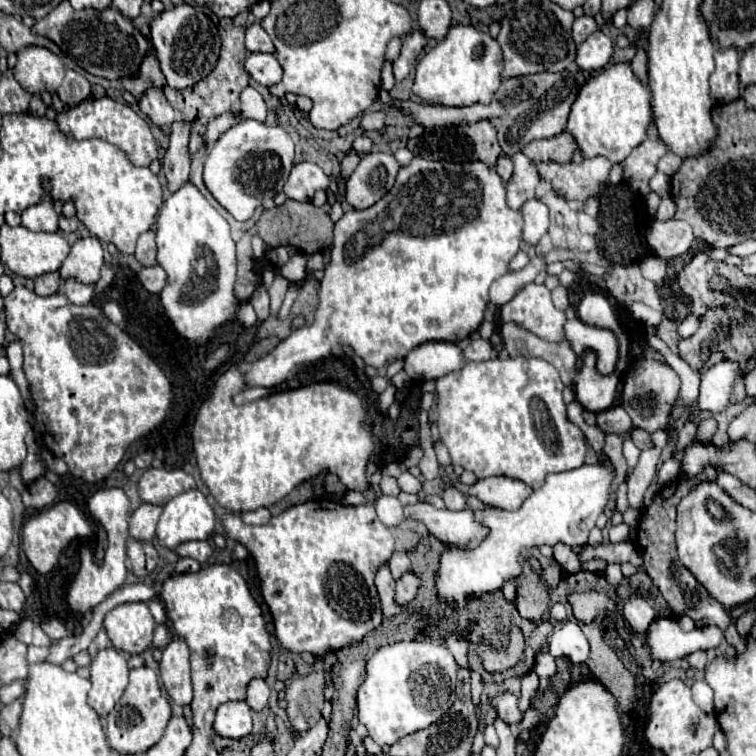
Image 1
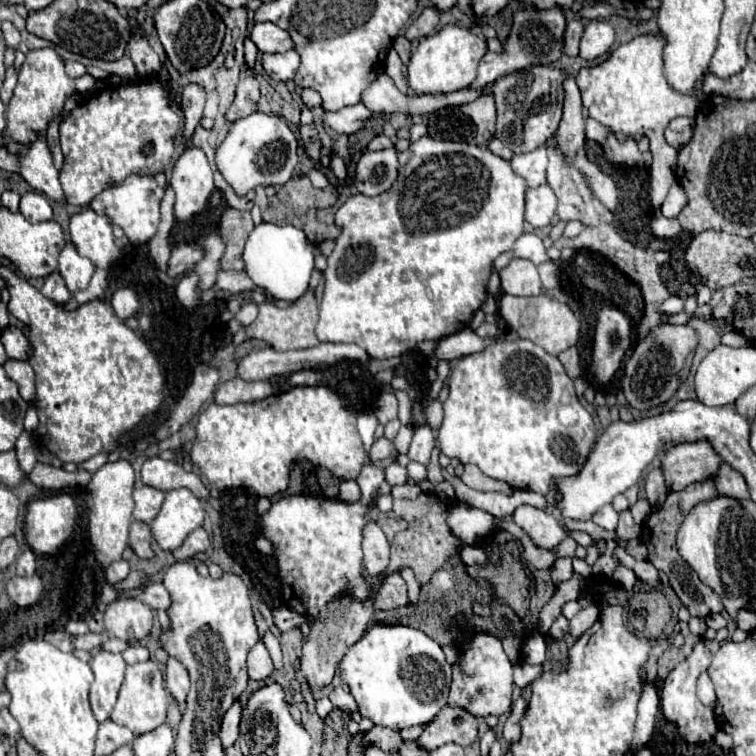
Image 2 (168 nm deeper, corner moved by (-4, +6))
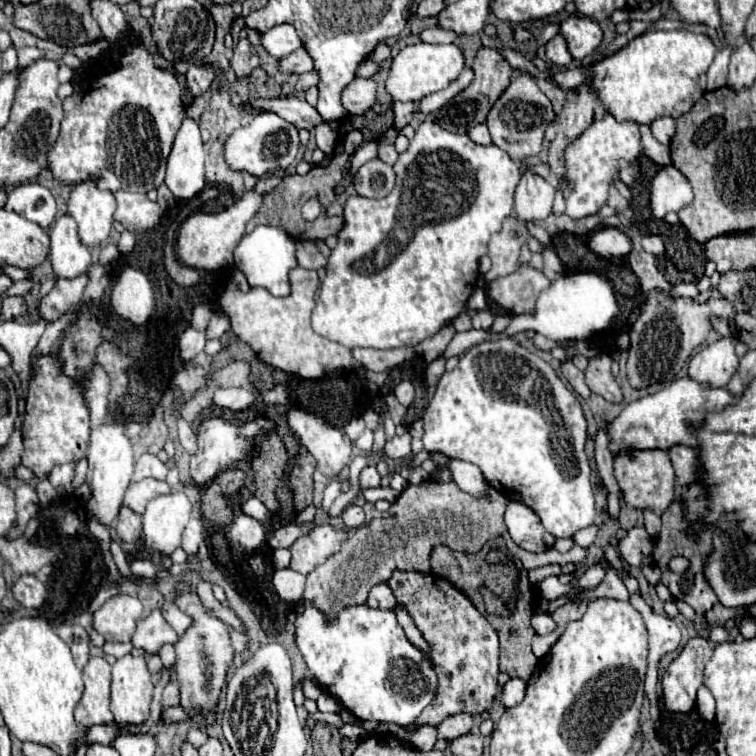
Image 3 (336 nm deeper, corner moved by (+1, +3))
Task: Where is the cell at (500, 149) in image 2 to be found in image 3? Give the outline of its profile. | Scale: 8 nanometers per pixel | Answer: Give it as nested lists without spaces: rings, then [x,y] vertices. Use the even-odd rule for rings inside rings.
[[[484,123],[472,127],[472,129],[468,131],[468,135],[470,135],[470,139],[474,139],[476,143],[482,143],[482,145],[490,145],[490,143],[492,143],[490,133],[488,133],[488,127],[486,127]]]

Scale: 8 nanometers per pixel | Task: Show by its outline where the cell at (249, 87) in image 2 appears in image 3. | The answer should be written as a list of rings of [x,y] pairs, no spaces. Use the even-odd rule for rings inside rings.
[[[240,39],[238,45],[234,47],[230,67],[236,73],[236,77],[246,77],[252,73],[254,67],[258,67],[258,53],[248,39]]]

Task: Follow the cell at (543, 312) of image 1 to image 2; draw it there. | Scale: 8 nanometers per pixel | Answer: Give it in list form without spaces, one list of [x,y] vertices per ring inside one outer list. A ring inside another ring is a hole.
[[[513,260],[505,270],[499,272],[501,290],[513,296],[539,296],[543,294],[543,284],[539,280],[537,266],[529,260]]]

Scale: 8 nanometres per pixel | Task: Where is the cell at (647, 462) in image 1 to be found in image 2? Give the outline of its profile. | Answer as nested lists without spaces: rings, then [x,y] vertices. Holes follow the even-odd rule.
[[[641,498],[641,500],[637,500],[631,508],[631,514],[633,514],[633,520],[635,520],[635,524],[643,524],[645,522],[645,518],[651,514],[651,504],[647,502],[647,498]]]

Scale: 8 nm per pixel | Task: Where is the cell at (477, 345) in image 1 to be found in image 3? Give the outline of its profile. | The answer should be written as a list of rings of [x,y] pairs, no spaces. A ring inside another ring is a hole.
[[[480,309],[480,311],[476,311],[476,315],[472,317],[474,329],[488,329],[488,327],[492,325],[492,321],[494,321],[494,315],[492,315],[488,309]]]

